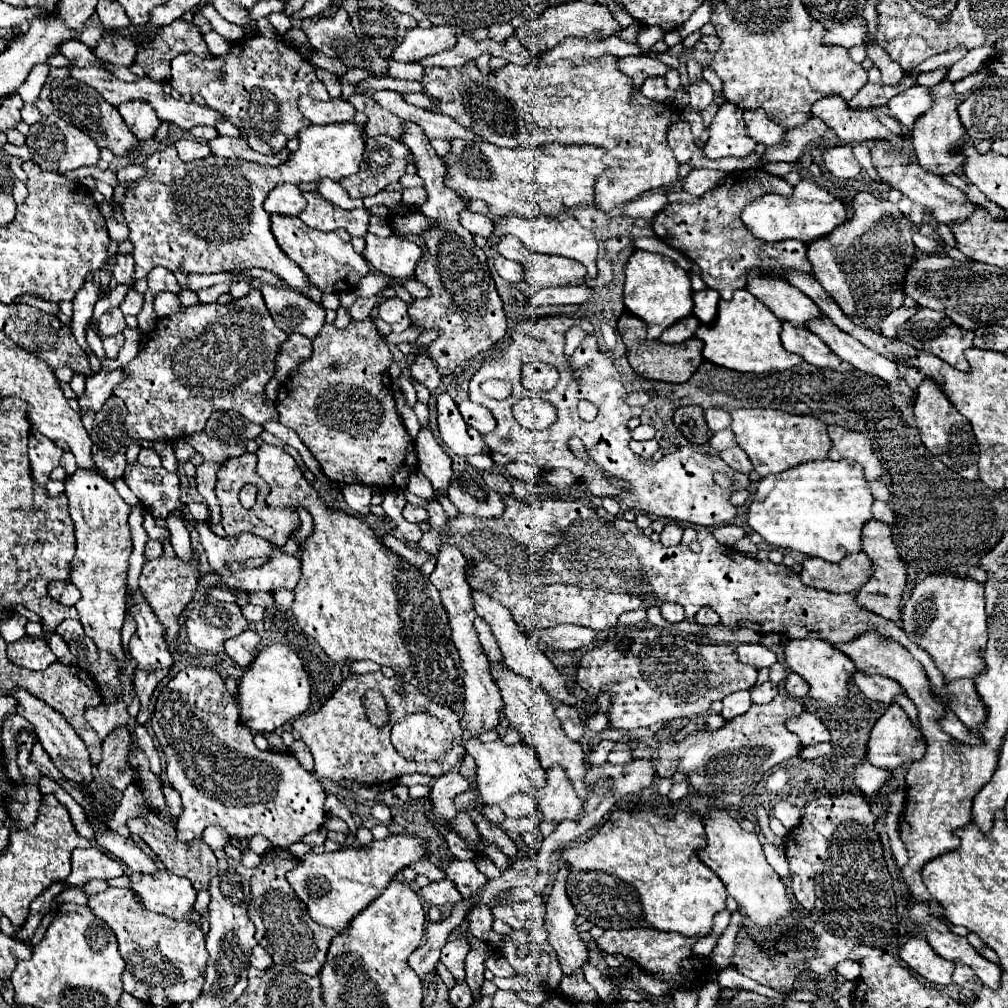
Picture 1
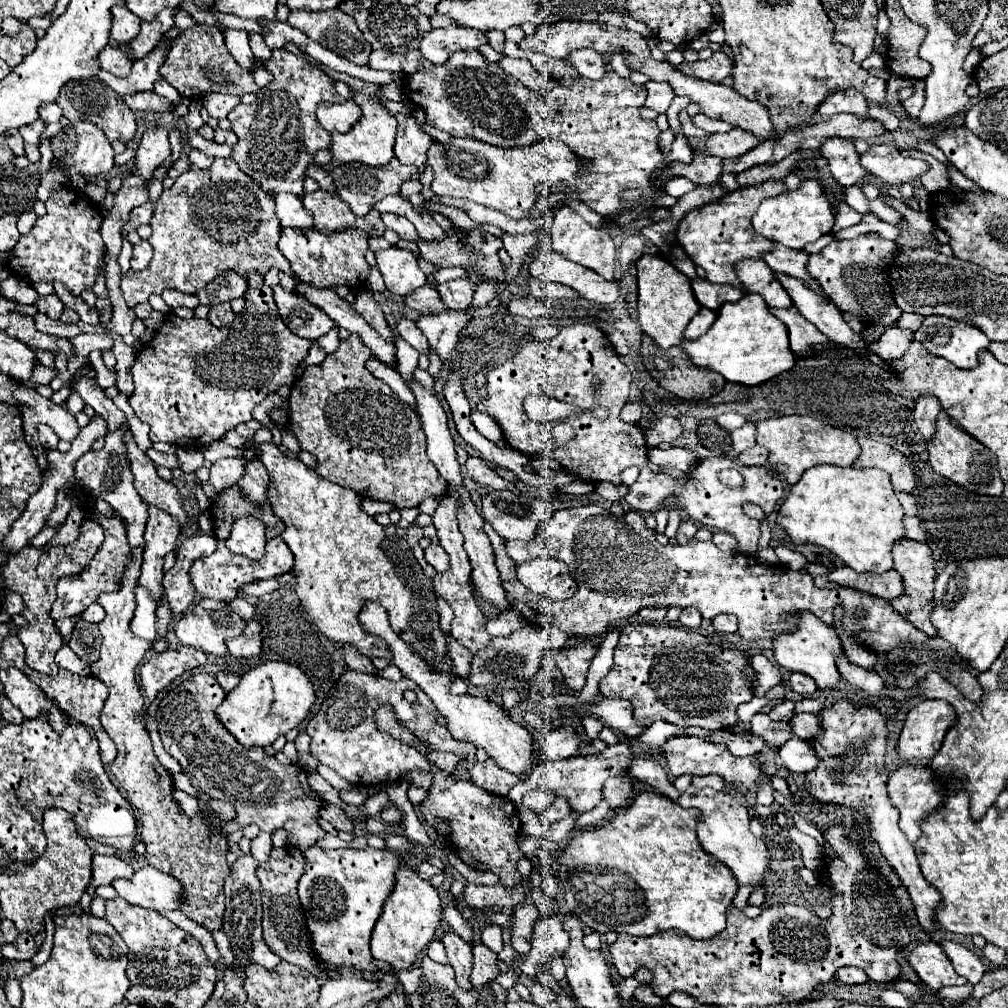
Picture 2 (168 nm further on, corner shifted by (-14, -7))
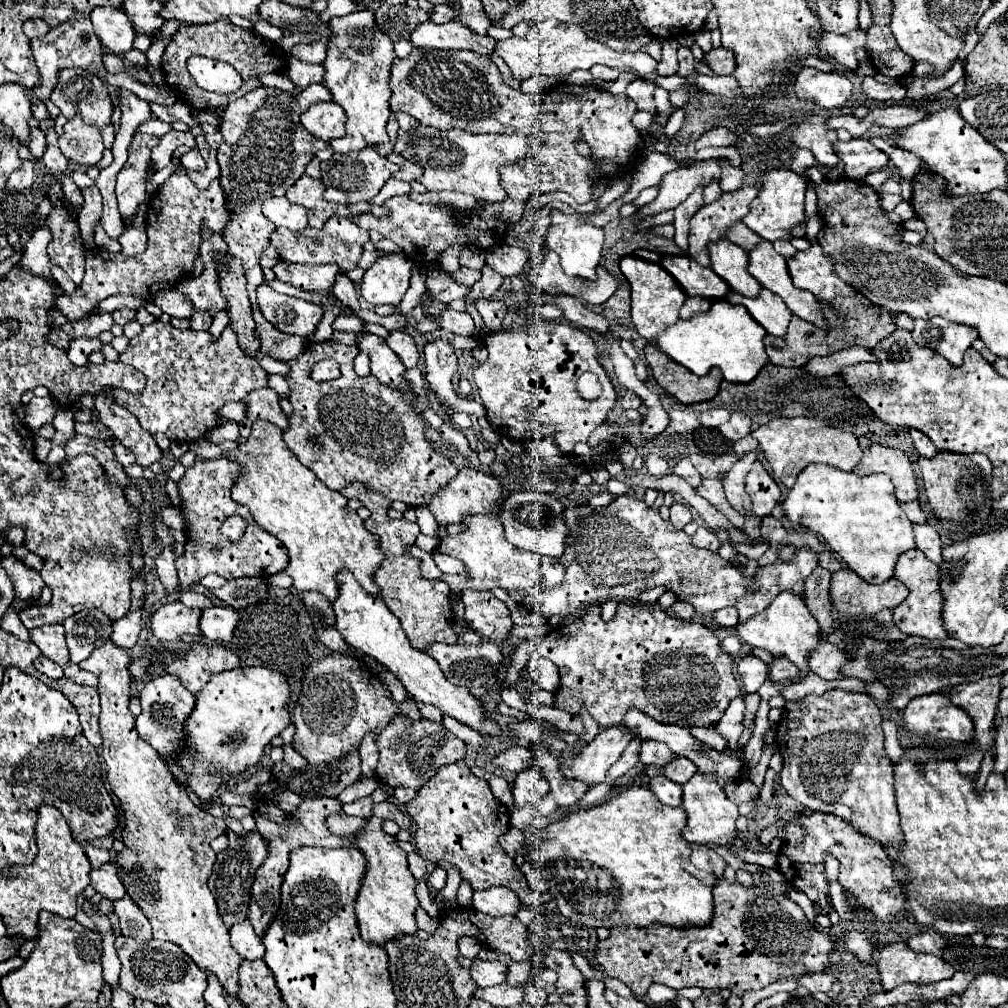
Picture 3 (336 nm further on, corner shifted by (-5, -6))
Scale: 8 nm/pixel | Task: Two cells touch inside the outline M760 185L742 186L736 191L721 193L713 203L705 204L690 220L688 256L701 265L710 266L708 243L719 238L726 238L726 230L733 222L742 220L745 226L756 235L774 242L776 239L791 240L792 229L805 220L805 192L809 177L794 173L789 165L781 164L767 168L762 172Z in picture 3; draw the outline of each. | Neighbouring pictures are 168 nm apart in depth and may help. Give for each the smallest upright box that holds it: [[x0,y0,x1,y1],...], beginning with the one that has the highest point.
[[742,164,809,242],[688,184,759,267]]

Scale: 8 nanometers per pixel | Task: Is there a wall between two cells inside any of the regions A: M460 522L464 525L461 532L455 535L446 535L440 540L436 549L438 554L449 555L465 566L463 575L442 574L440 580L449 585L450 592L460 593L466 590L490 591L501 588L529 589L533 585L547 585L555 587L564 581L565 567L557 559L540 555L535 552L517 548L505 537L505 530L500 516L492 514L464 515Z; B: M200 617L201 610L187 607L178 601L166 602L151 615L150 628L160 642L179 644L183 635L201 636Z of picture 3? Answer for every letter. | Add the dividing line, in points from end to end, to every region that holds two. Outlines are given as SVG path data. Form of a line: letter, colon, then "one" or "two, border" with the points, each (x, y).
A: one
B: one

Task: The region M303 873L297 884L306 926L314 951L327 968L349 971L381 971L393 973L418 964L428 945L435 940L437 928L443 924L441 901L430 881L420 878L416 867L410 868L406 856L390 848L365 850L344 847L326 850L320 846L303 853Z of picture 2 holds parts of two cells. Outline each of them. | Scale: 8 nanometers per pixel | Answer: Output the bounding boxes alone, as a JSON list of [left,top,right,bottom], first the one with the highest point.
[[297,845,407,973],[371,865,443,971]]

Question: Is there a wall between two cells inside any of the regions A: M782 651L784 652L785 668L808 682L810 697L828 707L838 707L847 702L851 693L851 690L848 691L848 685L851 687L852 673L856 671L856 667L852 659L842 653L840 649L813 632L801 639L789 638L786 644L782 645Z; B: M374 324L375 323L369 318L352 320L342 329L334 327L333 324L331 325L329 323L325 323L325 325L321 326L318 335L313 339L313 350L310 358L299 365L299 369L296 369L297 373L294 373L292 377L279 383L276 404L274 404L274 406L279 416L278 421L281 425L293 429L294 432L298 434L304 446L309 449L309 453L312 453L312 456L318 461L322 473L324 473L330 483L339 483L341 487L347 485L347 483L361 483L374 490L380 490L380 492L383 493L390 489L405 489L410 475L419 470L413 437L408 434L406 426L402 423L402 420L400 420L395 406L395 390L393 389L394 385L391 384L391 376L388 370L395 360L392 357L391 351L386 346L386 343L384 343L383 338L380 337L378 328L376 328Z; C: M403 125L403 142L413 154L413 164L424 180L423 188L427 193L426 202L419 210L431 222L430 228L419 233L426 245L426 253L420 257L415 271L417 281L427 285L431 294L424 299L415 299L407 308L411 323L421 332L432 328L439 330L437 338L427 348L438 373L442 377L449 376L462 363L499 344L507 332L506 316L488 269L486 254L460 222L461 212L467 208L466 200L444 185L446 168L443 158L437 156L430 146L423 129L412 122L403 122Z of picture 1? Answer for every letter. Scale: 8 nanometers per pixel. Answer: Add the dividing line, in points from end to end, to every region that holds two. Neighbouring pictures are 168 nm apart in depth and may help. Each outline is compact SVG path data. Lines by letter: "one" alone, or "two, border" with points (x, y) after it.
A: one
B: one
C: one

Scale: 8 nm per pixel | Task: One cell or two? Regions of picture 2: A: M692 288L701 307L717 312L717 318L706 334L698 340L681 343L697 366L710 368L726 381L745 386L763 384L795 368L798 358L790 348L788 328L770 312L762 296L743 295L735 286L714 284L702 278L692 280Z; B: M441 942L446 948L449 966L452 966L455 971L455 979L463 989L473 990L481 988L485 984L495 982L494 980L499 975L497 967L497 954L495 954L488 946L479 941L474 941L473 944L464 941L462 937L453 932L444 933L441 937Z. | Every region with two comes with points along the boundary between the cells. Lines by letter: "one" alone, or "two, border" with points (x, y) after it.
A: two, border (743, 295), (736, 301), (724, 303), (717, 312)
B: two, border (472, 944), (472, 965), (469, 981), (473, 988)

